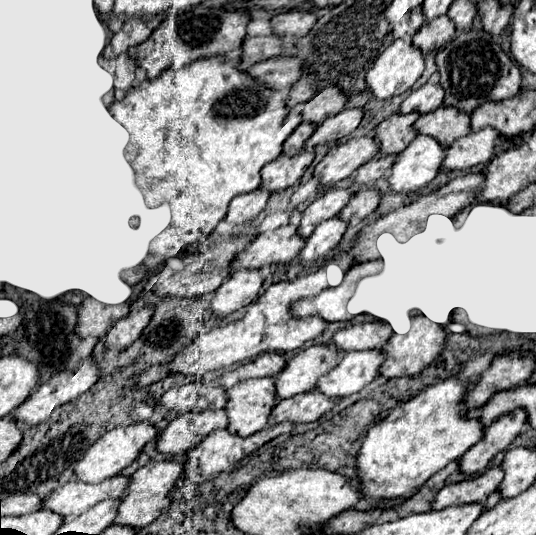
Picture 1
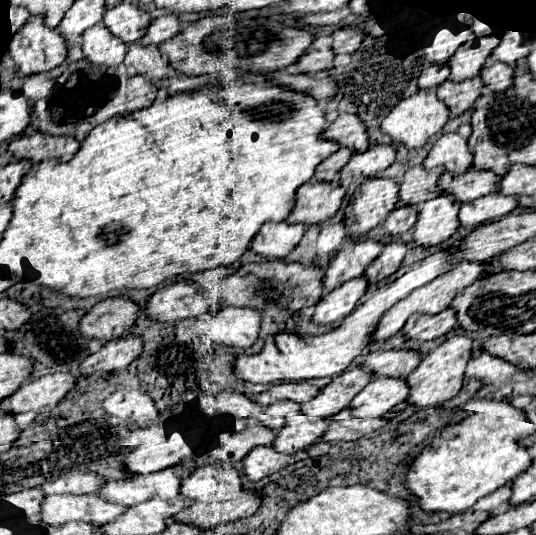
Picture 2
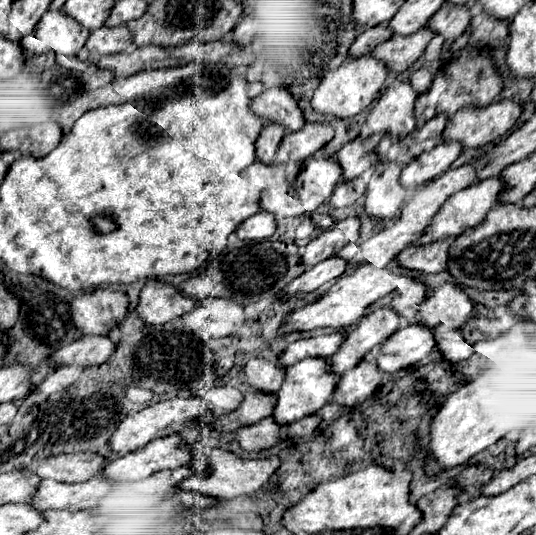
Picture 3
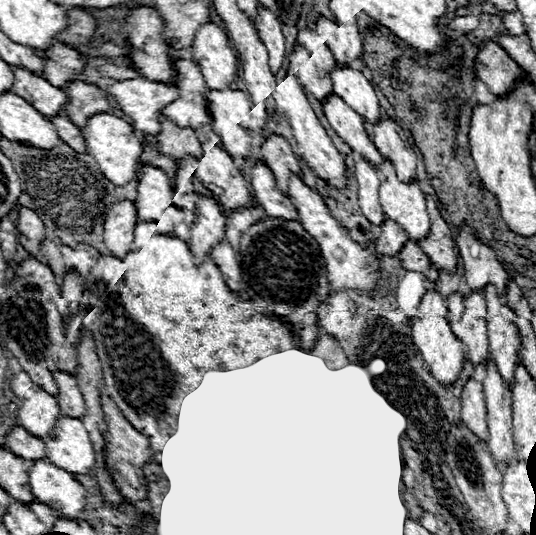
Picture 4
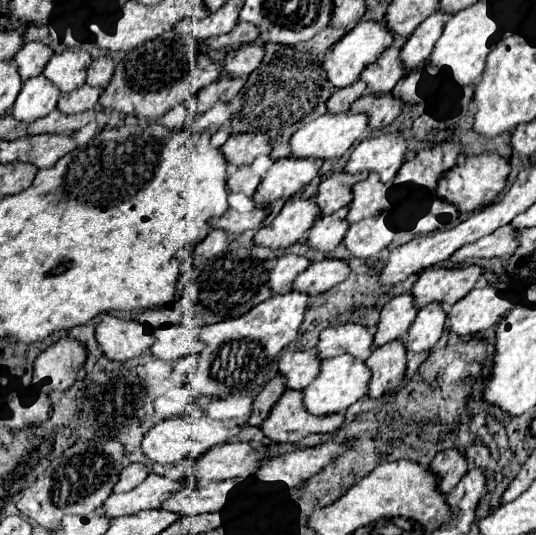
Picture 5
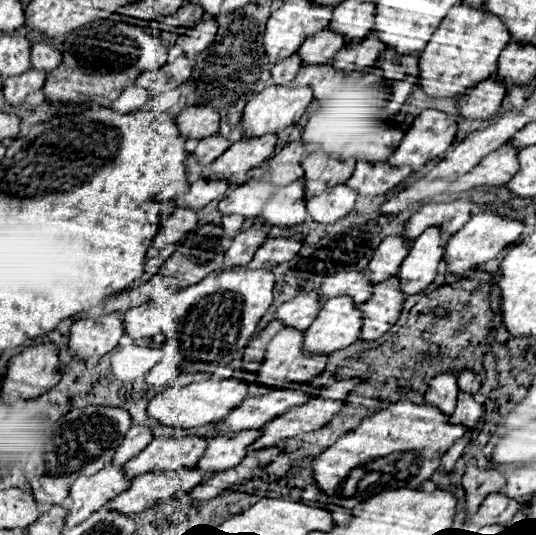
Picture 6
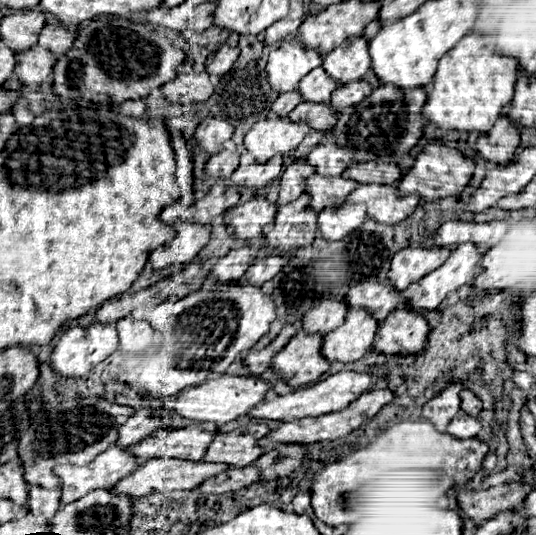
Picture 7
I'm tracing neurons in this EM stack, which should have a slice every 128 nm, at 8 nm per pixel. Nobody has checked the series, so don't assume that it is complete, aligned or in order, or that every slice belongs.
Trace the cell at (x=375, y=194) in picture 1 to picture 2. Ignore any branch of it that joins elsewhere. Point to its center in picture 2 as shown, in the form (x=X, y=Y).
(x=387, y=264)

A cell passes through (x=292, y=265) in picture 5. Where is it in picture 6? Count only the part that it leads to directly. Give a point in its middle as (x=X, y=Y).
(x=241, y=251)

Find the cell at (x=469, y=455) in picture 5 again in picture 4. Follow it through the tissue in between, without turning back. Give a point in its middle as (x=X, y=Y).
(x=491, y=25)

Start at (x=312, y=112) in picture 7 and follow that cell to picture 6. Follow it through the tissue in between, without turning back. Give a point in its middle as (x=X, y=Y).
(x=326, y=82)

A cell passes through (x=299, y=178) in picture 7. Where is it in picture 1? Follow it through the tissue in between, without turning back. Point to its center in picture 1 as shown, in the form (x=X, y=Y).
(x=397, y=132)

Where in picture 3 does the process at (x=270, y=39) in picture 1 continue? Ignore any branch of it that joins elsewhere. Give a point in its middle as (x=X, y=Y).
(x=250, y=27)

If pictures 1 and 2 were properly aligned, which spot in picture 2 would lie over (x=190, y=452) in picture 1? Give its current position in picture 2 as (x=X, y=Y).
(x=225, y=469)

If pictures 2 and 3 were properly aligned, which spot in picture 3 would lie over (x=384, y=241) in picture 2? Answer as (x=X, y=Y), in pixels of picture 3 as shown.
(x=345, y=201)

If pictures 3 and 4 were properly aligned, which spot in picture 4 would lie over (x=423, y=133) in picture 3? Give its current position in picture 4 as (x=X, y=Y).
(x=165, y=58)

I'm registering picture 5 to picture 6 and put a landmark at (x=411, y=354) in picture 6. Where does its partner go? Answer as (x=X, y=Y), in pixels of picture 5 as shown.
(x=430, y=406)

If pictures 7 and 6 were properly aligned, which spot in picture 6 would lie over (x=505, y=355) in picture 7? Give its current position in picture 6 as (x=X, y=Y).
(x=517, y=318)

